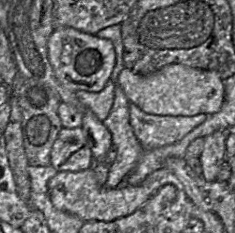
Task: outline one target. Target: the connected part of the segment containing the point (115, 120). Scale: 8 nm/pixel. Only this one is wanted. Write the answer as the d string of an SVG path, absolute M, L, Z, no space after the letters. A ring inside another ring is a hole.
M116 85L111 111L102 121L112 137L112 149L108 157L108 177L105 184L110 189L126 186L125 178L148 152L143 149L133 132L129 106L130 101L122 88Z

